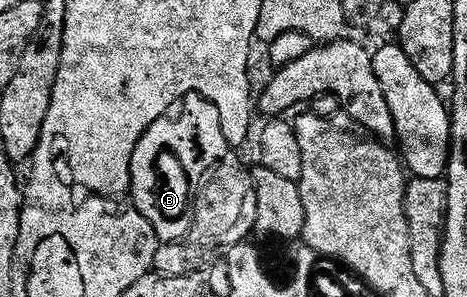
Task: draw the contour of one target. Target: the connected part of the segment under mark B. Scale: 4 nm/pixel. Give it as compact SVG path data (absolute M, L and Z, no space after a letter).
M195 92L183 96L137 142L131 159L131 190L138 194L134 201L135 209L150 222L155 228L155 233L160 245L171 246L182 241L190 233L191 223L195 221L195 195L193 190L199 190L200 184L185 184L183 172L177 164L177 160L169 152L183 152L185 148L191 150L189 142L197 142L199 150L211 152L211 162L222 165L229 155L229 149L225 142L225 134L221 126L221 114L213 102L209 102L204 96L198 96Z

